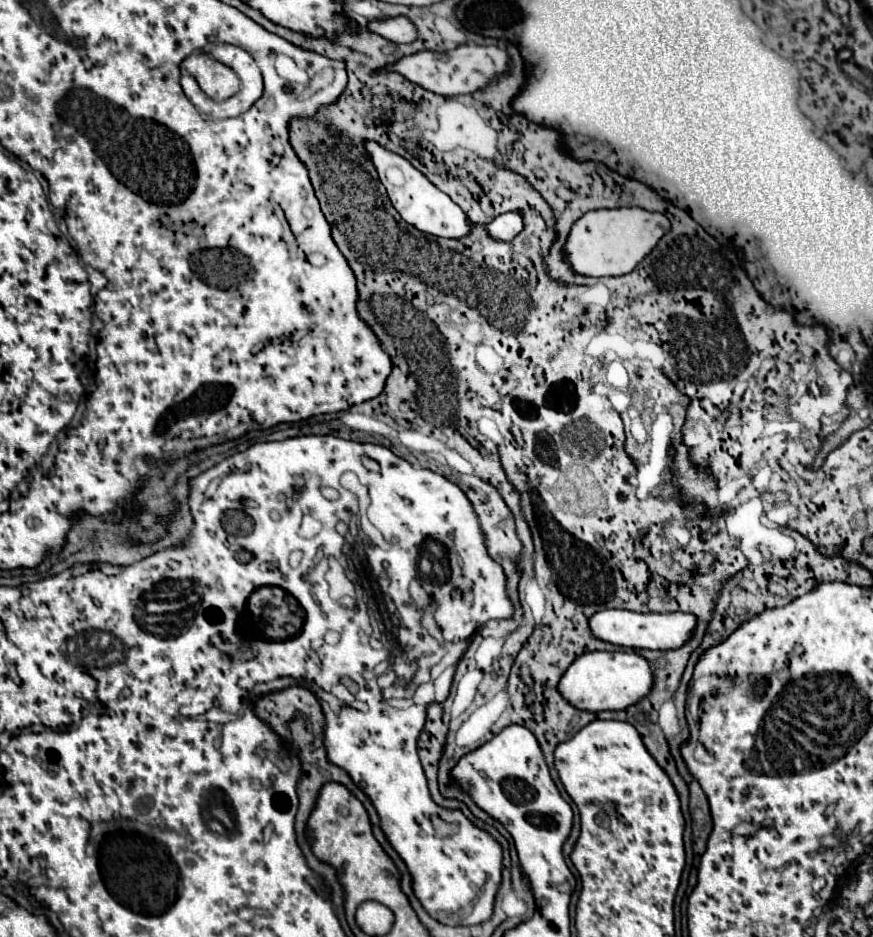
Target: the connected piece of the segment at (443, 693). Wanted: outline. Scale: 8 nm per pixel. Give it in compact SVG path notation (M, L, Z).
M440 675L435 679L435 681L433 682L435 689L435 702L443 702L446 700L446 698L449 696L452 680L452 675L451 677L450 675L444 677Z

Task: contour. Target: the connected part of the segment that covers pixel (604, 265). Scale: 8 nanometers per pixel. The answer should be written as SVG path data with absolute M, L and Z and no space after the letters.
M641 208L593 210L583 214L569 230L563 254L571 270L583 276L621 276L631 272L669 230L669 220L659 212Z

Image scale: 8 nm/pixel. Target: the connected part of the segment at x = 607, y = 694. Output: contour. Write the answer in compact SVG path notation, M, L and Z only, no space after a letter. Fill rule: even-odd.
M587 652L571 662L561 676L557 690L575 708L587 712L625 710L649 694L653 674L649 662L635 652Z

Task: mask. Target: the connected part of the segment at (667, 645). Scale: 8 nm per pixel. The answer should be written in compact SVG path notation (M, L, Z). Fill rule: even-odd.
M601 610L589 618L589 630L595 638L611 642L623 648L649 648L649 650L675 650L681 648L697 624L693 614L671 612L671 614L639 614L631 610Z

